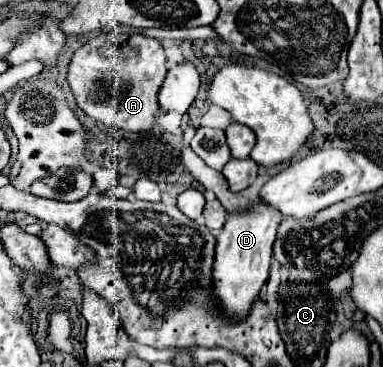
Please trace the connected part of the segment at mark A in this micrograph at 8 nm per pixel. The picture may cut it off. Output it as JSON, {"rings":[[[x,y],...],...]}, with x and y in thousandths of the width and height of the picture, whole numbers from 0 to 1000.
{"rings":[[[256,93],[245,104],[230,104],[219,125],[209,125],[178,180],[178,223],[188,240],[188,256],[198,262],[204,289],[240,316],[256,332],[272,332],[287,349],[313,349],[329,360],[376,360],[397,354],[407,338],[407,322],[418,311],[413,289],[413,245],[433,213],[433,153],[428,131],[407,104],[381,104],[366,93]]]}

